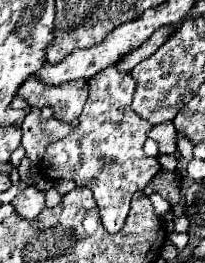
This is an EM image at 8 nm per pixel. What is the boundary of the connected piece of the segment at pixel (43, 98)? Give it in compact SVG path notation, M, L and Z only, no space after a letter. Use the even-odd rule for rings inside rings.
M32 76L18 88L18 96L22 96L30 106L50 106L54 116L62 122L72 122L80 116L84 102L88 98L88 82L68 82L66 86L42 86Z

